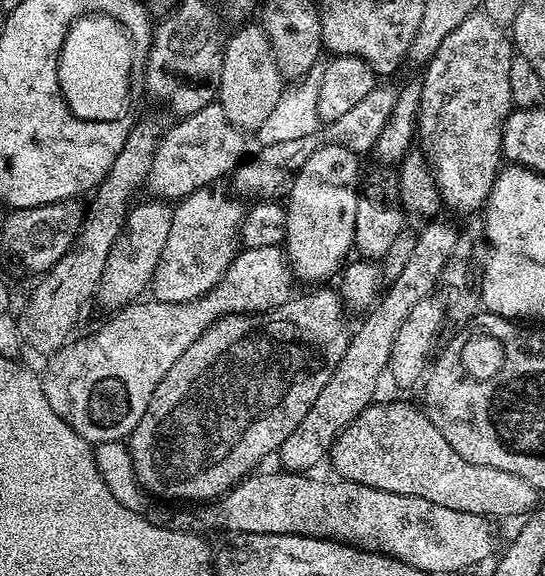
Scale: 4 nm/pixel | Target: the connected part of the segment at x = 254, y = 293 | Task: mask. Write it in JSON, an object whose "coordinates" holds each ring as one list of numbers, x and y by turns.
{"coordinates":[[245,247,238,250,227,273,217,283,215,289,208,291,201,299,186,303,158,303,156,301,138,301,128,303,120,308,109,323,102,325,98,331,85,335,82,339,74,338,59,351,52,352,44,370,48,382,47,401,51,401,51,409,87,440,90,445,124,440,132,435,135,425,143,417,159,381,167,377,167,369,183,357,183,353,213,323,218,323,225,315,251,315,276,311,288,303,294,294,295,276,289,265,289,257,281,247]]}

